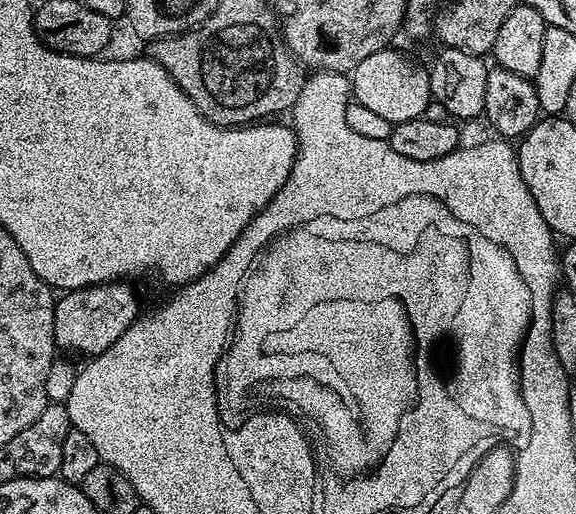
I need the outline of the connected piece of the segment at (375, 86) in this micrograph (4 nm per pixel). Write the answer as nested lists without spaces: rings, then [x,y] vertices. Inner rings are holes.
[[[387,47],[373,55],[368,55],[350,75],[355,99],[357,97],[359,103],[368,112],[388,121],[390,125],[410,122],[414,118],[423,116],[428,111],[426,110],[428,105],[432,103],[429,70],[410,63],[393,49]]]

